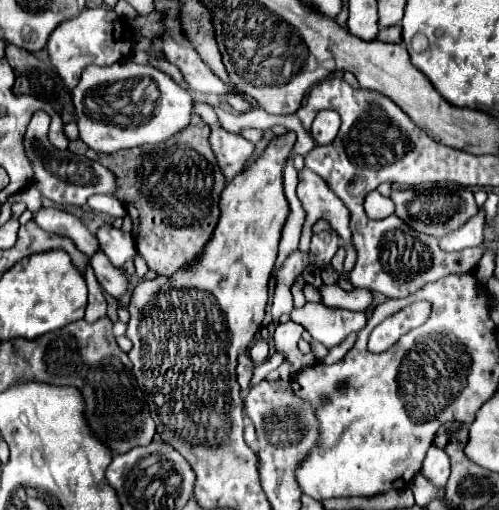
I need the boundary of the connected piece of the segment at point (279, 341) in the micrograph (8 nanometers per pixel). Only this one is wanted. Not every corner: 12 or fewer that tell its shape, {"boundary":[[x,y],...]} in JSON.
{"boundary":[[278,325],[272,333],[276,353],[284,355],[296,371],[310,363],[298,351],[304,327]]}

